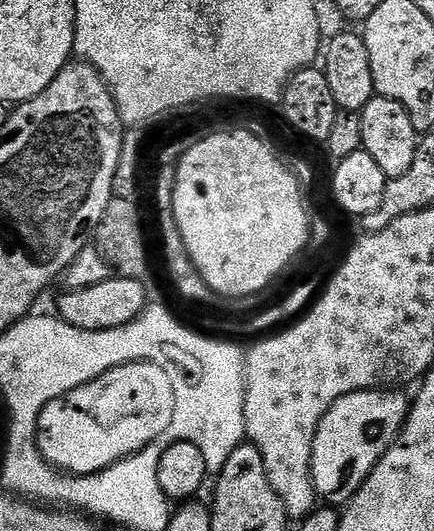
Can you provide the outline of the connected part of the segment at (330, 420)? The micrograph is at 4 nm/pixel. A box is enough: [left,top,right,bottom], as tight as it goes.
[312,388,409,507]

